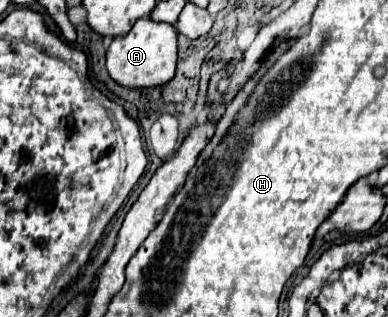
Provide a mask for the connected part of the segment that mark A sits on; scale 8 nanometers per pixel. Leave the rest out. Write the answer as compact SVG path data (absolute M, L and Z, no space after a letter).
M149 17L137 19L127 35L115 37L107 49L107 71L111 79L125 87L165 85L177 69L177 31L169 23L157 23Z

